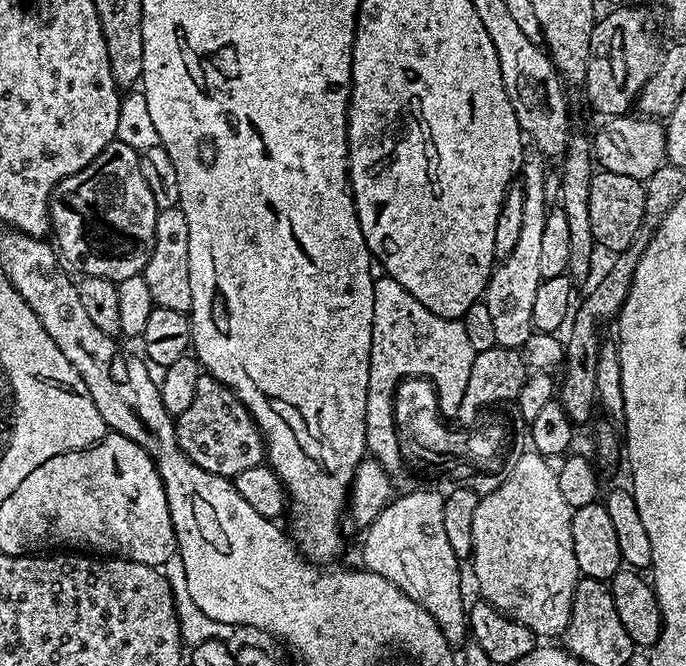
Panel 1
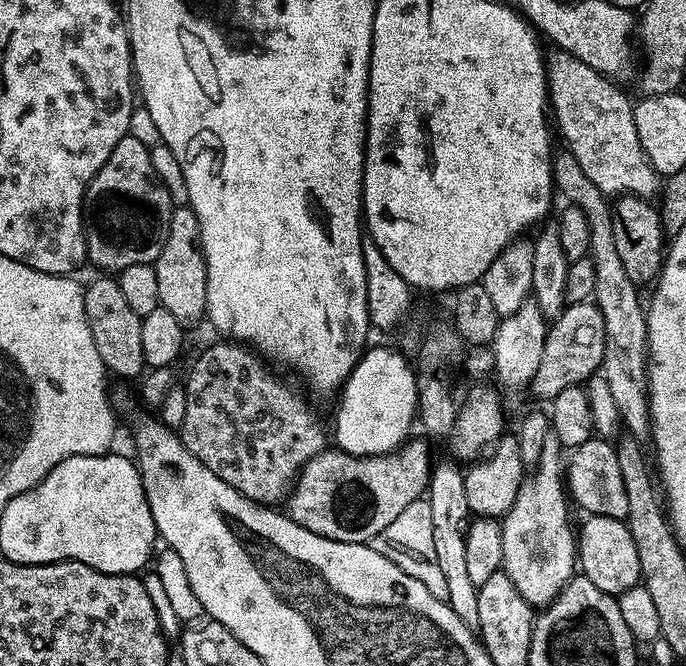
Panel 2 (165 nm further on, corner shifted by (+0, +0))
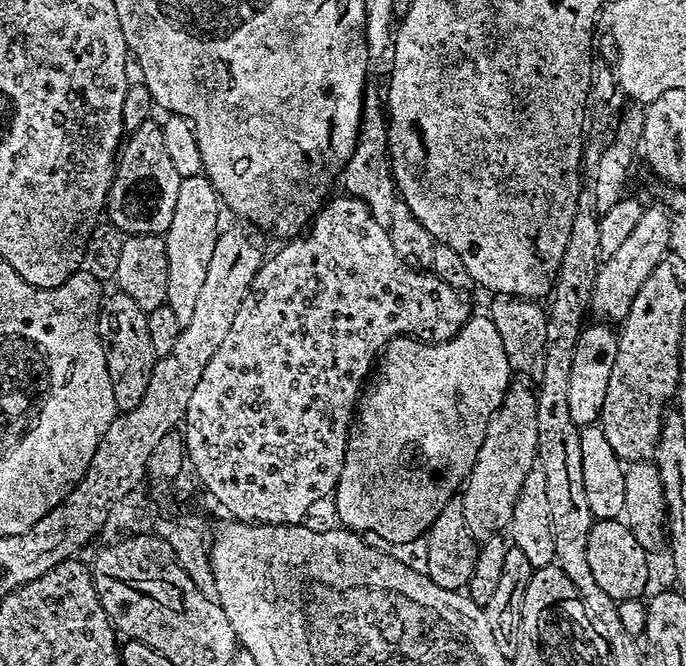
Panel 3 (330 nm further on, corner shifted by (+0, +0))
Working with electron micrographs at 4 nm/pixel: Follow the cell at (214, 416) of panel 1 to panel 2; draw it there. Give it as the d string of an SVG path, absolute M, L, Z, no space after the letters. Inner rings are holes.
M220 342L224 344L212 344L196 361L192 364L192 369L188 372L188 384L183 385L186 394L186 418L182 418L182 426L178 429L180 441L186 446L186 450L190 450L190 454L194 454L194 458L198 458L198 462L202 462L202 466L206 466L206 470L210 470L214 474L218 474L218 478L222 478L222 482L226 482L230 486L234 486L234 490L238 490L238 494L242 494L246 498L250 498L255 504L263 504L265 506L276 506L289 495L292 491L297 477L303 467L315 455L319 454L326 448L324 442L324 428L320 425L320 420L316 417L316 412L310 405L304 401L304 396L300 392L295 392L276 371L273 370L253 349L239 342Z

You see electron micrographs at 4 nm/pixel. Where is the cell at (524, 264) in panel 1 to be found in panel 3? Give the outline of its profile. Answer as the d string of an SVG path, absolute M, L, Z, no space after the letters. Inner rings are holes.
M516 378L509 383L504 401L488 423L482 450L478 452L476 465L462 488L465 526L475 541L488 540L491 536L503 533L511 525L522 482L526 482L526 474L530 474L530 470L537 467L537 450L536 394L527 379Z

